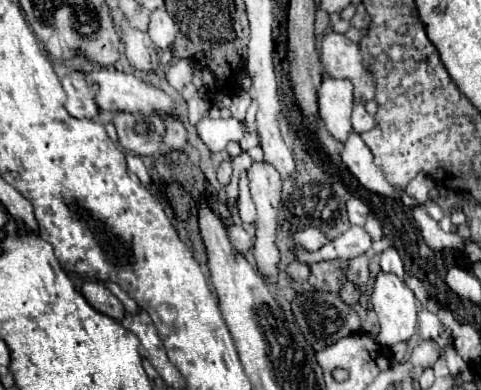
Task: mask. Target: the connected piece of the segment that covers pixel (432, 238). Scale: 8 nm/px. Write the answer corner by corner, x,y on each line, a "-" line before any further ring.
419,204
419,206
413,206
411,208
411,214
415,218
415,222
419,224
421,228
421,234
425,238
425,244
433,250
443,250
443,248
457,248
457,250
463,250
465,248
465,240
459,236
459,234
453,234
453,232
443,232
439,228
439,224
427,214
425,210
425,204

